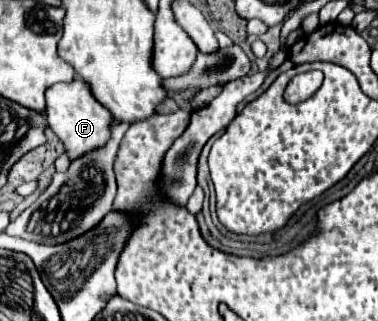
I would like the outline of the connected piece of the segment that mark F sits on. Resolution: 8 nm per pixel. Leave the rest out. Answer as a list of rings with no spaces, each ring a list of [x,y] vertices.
[[[75,78],[71,84],[57,84],[47,90],[47,124],[49,128],[59,136],[59,140],[65,144],[65,154],[69,160],[77,160],[85,156],[87,152],[99,150],[109,142],[113,116],[105,106],[101,106],[93,94],[89,94],[89,88],[85,88],[85,82],[79,82]]]

